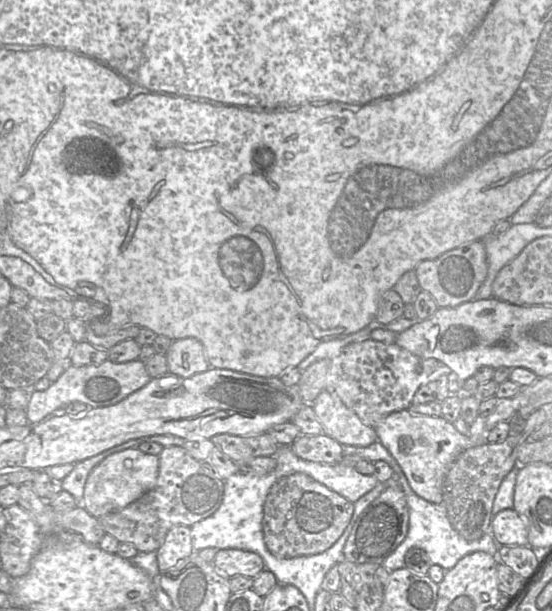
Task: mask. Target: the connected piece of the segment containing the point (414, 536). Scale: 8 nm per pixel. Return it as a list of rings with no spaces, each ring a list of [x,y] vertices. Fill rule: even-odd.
[[[377,440],[376,442],[370,444],[367,447],[342,445],[342,448],[343,448],[344,455],[351,455],[351,454],[359,455],[364,460],[370,461],[372,463],[374,463],[375,461],[379,461],[379,460],[385,461],[393,469],[394,480],[400,483],[401,488],[405,494],[406,501],[407,501],[408,508],[409,508],[408,532],[407,532],[405,539],[397,546],[397,548],[382,563],[382,566],[384,568],[386,568],[388,571],[394,571],[396,569],[405,567],[404,566],[405,554],[410,548],[413,548],[413,547],[417,547],[417,548],[420,548],[423,551],[425,551],[429,560],[431,561],[431,563],[433,565],[439,565],[444,570],[449,570],[449,569],[453,568],[456,565],[456,563],[461,558],[466,556],[467,554],[470,554],[470,553],[473,553],[476,551],[482,551],[482,552],[491,554],[493,556],[497,556],[497,551],[499,549],[499,546],[506,546],[506,545],[499,545],[496,542],[496,540],[493,537],[492,532],[491,532],[491,524],[490,524],[490,532],[484,534],[478,540],[467,541],[463,537],[461,537],[452,527],[452,525],[448,519],[445,506],[442,503],[440,503],[440,504],[431,503],[431,502],[421,498],[420,496],[418,496],[410,487],[410,485],[407,481],[407,478],[404,475],[404,473],[403,473],[401,467],[399,466],[399,464],[397,463],[397,461],[394,459],[394,457],[391,455],[391,453],[384,447],[384,445],[380,441]]]

